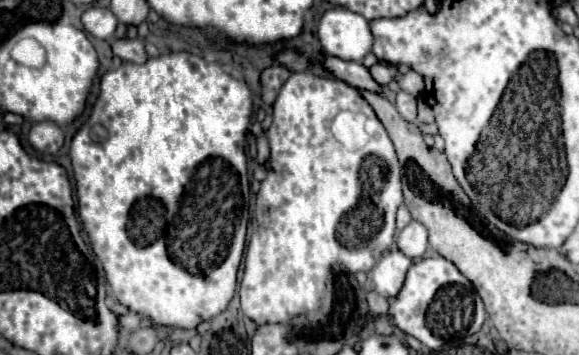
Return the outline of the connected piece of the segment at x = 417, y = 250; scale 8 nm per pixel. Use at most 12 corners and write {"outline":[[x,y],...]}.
{"outline":[[411,220],[397,236],[409,258],[427,250],[427,228]]}

